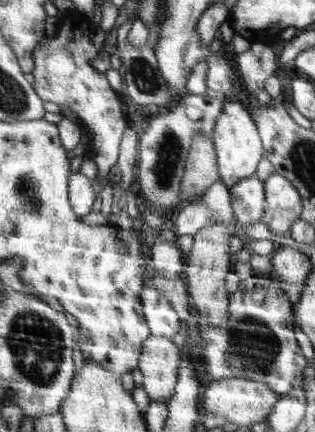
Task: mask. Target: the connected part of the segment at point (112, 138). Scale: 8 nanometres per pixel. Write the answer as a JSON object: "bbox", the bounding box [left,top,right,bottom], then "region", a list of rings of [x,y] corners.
{"bbox":[35,30,128,180],"region":[[[60,30],[55,38],[46,38],[36,49],[35,75],[37,94],[45,102],[59,105],[63,111],[74,114],[82,124],[87,125],[91,132],[89,146],[96,150],[94,160],[98,164],[96,180],[110,178],[112,168],[117,166],[120,158],[120,144],[122,144],[128,130],[128,118],[124,112],[124,100],[108,81],[105,72],[92,66],[92,62],[101,55],[101,51],[94,46],[92,32],[84,30]]]}

